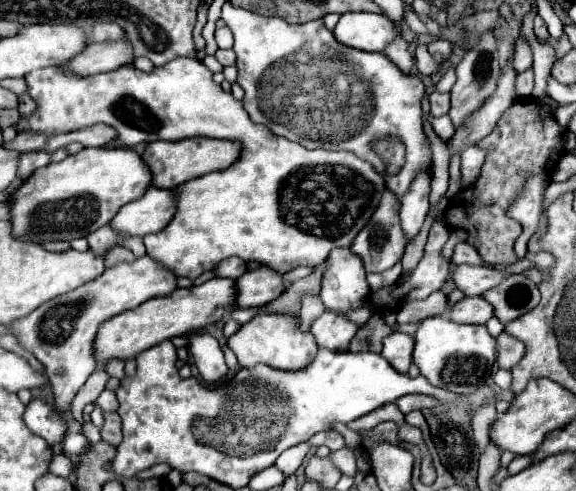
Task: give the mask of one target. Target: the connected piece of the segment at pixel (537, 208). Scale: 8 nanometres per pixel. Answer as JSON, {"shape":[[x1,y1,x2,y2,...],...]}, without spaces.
{"shape":[[531,177,525,183,523,193,509,207,509,217,513,217,515,221,521,221,523,223,523,232,514,245,515,253,519,259,525,257,531,235,537,229,545,187,547,187,547,183,541,181,541,177]]}

